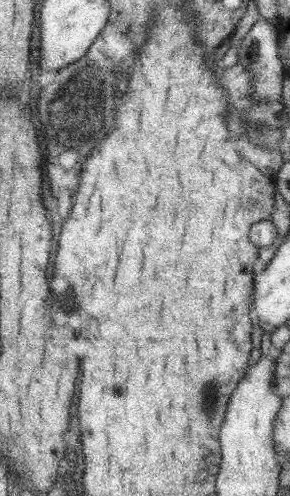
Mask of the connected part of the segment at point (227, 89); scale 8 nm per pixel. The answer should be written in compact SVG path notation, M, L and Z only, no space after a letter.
M236 64L229 68L221 69L220 85L224 87L224 93L228 93L228 104L238 110L250 108L250 92L252 81L244 67Z

